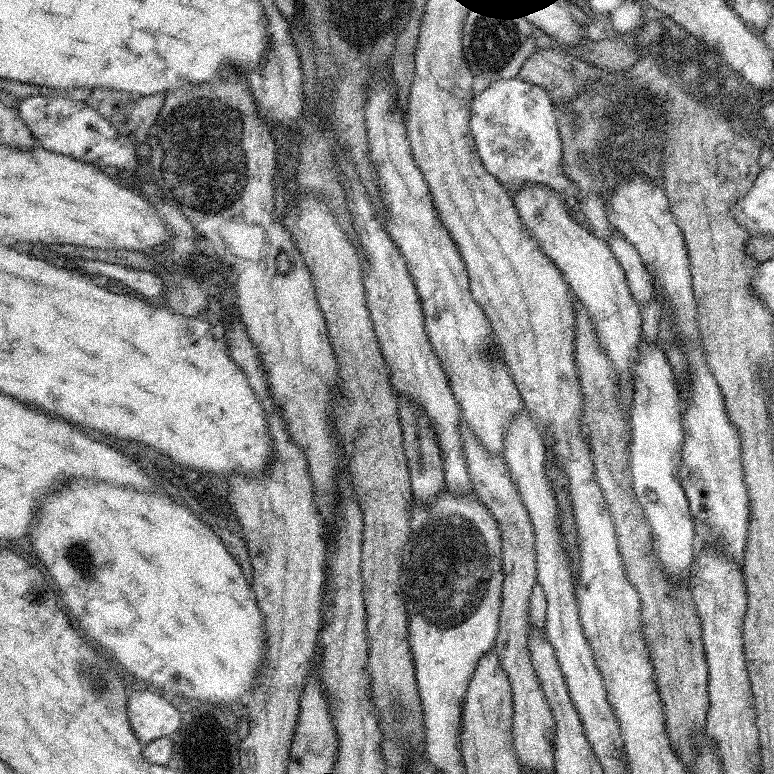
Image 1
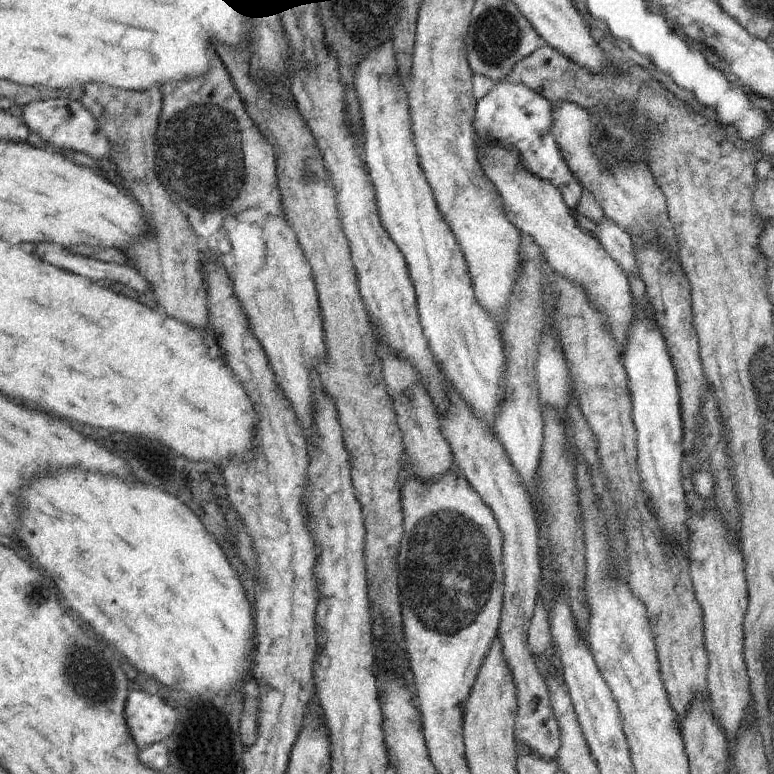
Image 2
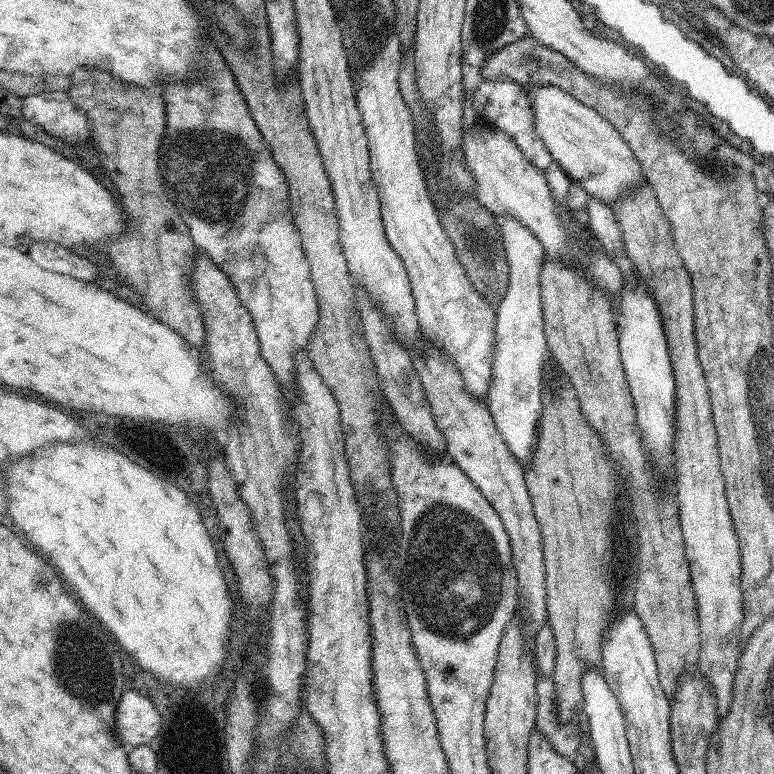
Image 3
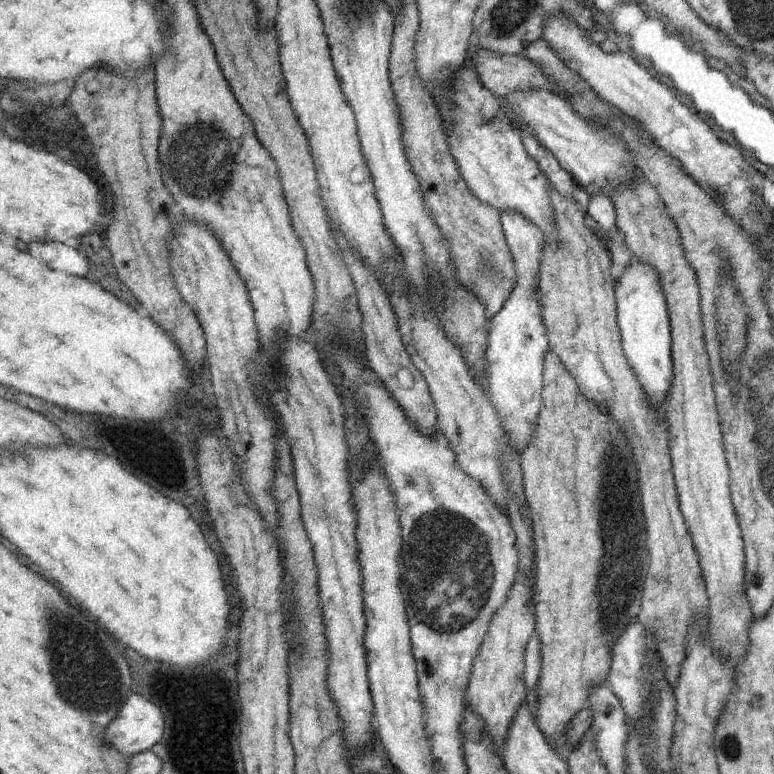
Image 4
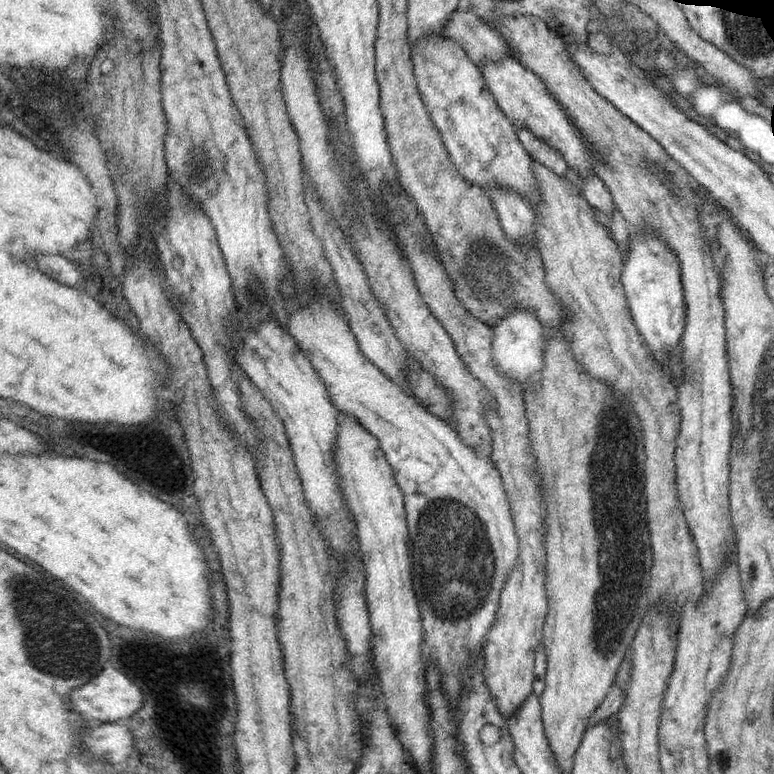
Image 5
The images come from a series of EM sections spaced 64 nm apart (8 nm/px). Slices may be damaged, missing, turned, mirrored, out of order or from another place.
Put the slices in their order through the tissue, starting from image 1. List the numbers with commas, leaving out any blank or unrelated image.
1, 2, 3, 4, 5

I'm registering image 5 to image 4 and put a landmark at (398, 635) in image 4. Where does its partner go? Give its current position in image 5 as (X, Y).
(408, 637)

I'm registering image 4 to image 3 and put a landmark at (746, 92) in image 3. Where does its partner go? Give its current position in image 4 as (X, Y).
(750, 102)

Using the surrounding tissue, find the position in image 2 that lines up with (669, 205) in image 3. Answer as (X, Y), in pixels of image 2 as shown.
(674, 211)

